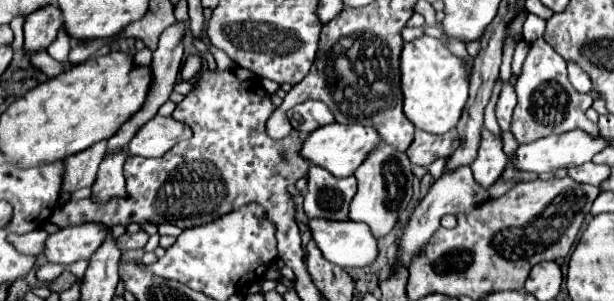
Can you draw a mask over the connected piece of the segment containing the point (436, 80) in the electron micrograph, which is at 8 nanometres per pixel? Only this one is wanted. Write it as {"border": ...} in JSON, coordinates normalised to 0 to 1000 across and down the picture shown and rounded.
{"border":[[[704,120],[658,140],[651,186],[651,286],[661,392],[678,425],[704,445],[736,432],[736,419],[746,412],[752,359],[762,332],[762,246],[756,206]]]}

